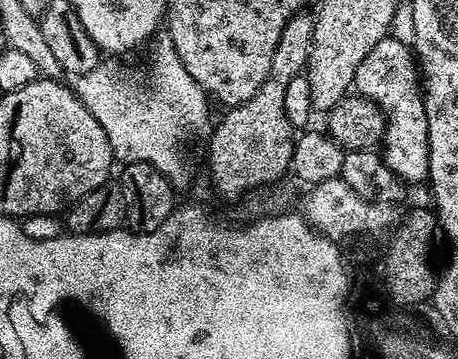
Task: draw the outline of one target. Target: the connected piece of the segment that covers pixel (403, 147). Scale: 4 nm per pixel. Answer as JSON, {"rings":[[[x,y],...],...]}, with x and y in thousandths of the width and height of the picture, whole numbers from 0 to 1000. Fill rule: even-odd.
{"rings":[[[858,100],[830,111],[830,123],[821,123],[821,134],[795,156],[786,189],[777,189],[771,248],[806,284],[823,290],[845,326],[834,393],[841,457],[884,510],[928,510],[939,493],[934,334],[917,198],[897,131],[873,123],[873,111]]]}

